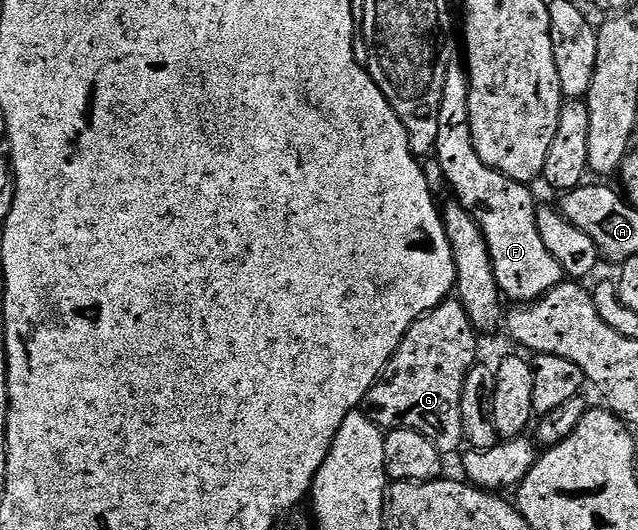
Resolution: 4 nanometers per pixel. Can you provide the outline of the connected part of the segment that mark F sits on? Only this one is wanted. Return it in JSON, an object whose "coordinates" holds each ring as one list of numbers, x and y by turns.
{"coordinates":[[452,60,446,69,444,96,440,100,440,124,436,132,434,154,438,158,438,166,444,177,450,181,454,189,453,197,469,214,478,221,479,228,484,232,484,240,488,244,488,252,492,256,492,268,498,281,498,289,514,304,533,304,557,286,562,285,564,275,560,264,544,248,544,240,540,240,538,231,538,210,534,206,534,198,530,195,531,187,525,182,517,182,494,170,476,152,472,144,472,124,468,116,468,96,470,95,470,77,466,74,465,65,461,61]]}

